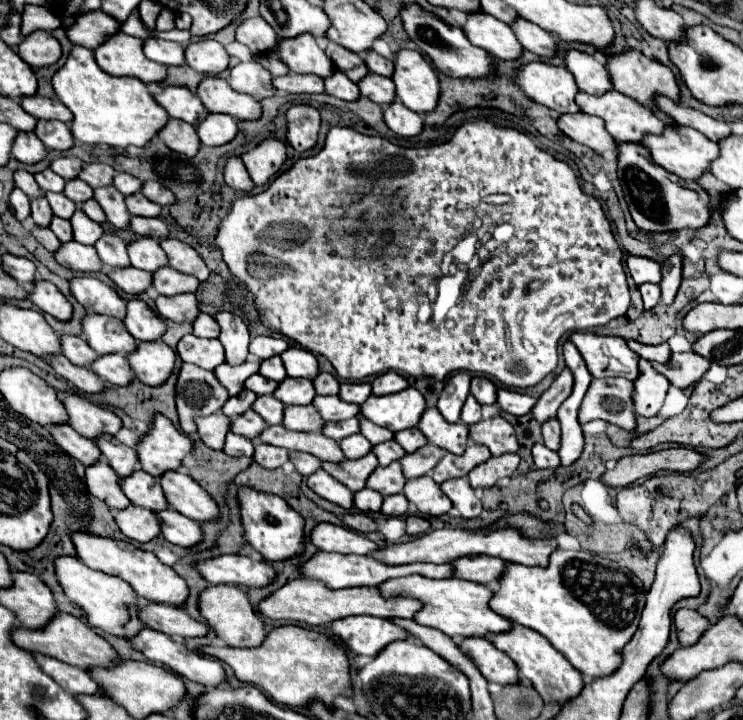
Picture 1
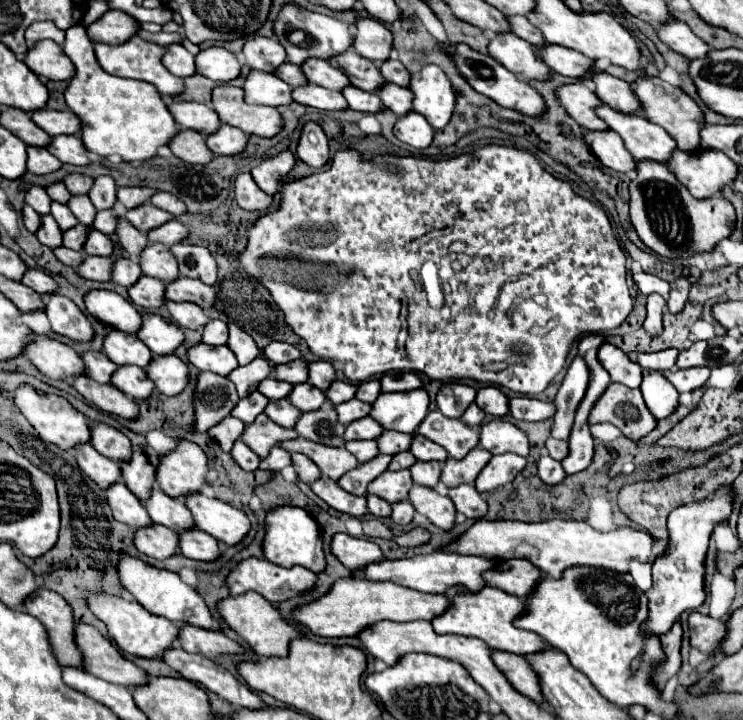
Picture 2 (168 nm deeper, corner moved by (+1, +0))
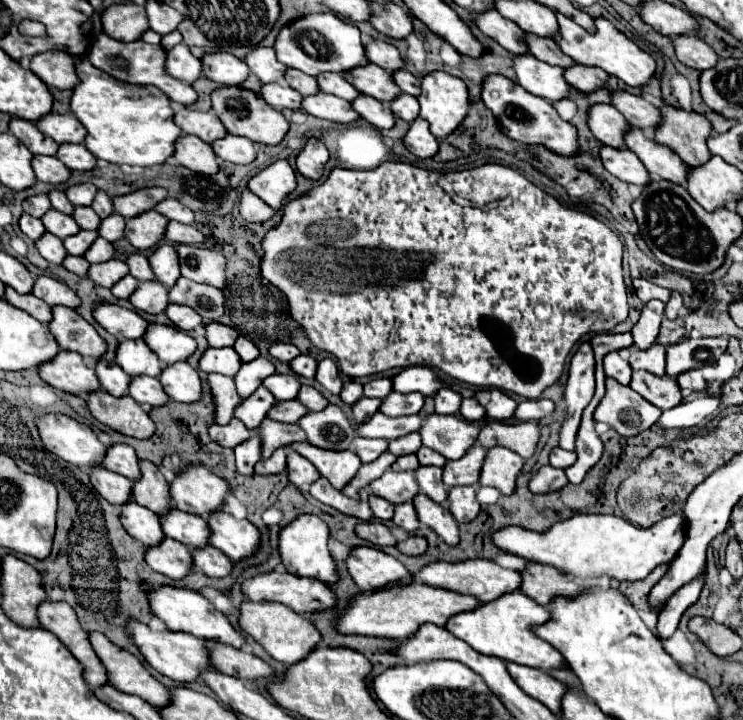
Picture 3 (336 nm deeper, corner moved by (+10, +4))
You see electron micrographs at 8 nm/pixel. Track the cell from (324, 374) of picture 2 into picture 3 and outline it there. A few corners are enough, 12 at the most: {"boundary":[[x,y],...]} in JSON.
{"boundary":[[326,358],[318,364],[316,382],[332,394],[340,394],[344,376]]}

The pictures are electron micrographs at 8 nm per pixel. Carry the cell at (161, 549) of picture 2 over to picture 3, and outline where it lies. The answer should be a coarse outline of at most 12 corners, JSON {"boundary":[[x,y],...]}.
{"boundary":[[166,538],[146,550],[154,572],[182,580],[192,572],[192,552]]}

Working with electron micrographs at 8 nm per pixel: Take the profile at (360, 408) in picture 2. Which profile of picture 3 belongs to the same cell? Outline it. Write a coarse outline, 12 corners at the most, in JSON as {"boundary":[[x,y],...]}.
{"boundary":[[362,398],[352,406],[354,420],[364,424],[378,412],[382,400]]}

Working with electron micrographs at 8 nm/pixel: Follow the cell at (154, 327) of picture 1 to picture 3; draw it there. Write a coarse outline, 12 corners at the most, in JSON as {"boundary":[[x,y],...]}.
{"boundary":[[150,324],[144,342],[166,366],[184,362],[198,346],[190,334]]}

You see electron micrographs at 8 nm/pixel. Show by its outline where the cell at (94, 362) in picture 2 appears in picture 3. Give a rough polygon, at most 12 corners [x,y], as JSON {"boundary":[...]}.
{"boundary":[[106,360],[96,364],[102,388],[128,396],[130,376]]}

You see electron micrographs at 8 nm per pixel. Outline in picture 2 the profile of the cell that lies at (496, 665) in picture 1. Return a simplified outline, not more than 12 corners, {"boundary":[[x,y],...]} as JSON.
{"boundary":[[491,650],[491,660],[511,686],[543,700],[539,678],[523,656]]}

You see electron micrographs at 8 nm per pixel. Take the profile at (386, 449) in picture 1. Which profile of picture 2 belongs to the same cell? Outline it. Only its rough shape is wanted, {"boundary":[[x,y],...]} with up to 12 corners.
{"boundary":[[411,452],[393,456],[389,470],[403,470],[415,462]]}

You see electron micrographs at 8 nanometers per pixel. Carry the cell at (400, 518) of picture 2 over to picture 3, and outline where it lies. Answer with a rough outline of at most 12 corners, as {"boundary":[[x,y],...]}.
{"boundary":[[412,502],[398,504],[392,522],[408,532],[420,522]]}

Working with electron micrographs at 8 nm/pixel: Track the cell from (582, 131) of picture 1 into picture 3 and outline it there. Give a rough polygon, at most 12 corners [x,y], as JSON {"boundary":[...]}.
{"boundary":[[602,146],[604,168],[624,182],[652,180],[632,150]]}

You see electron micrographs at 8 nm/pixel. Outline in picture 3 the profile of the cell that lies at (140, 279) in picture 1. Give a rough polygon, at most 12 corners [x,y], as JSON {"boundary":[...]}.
{"boundary":[[140,282],[130,302],[136,310],[160,314],[170,304],[168,288]]}

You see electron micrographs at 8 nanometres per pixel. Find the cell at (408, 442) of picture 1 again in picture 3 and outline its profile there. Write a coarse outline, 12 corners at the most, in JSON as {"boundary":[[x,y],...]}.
{"boundary":[[422,446],[416,456],[422,466],[444,468],[446,458]]}

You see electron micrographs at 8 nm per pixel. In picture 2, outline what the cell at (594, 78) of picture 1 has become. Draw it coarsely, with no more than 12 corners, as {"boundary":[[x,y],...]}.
{"boundary":[[593,72],[595,94],[619,112],[639,112],[631,86]]}

